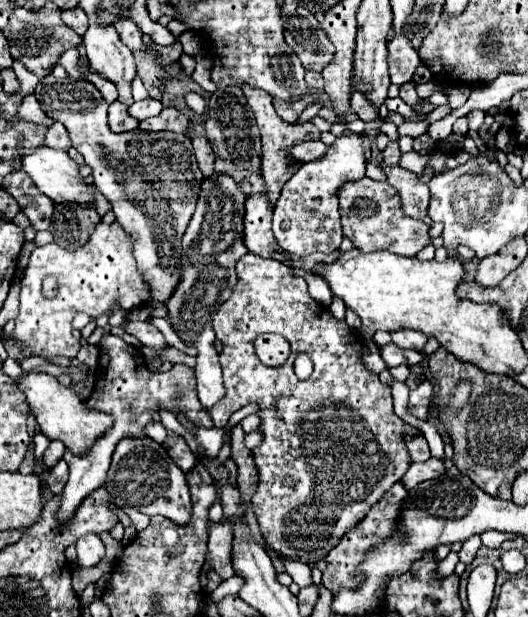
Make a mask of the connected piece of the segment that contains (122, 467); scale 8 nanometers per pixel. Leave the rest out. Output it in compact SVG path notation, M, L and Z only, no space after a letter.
M121 439L115 447L105 487L119 507L135 507L149 517L163 515L177 525L187 525L191 521L191 499L185 473L175 467L165 447L155 443L153 439Z

